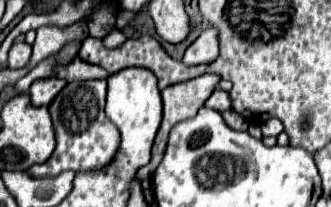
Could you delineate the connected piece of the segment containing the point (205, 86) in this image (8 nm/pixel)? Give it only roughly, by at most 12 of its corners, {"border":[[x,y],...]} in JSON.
{"border":[[207,74],[161,90],[163,122],[151,162],[150,178],[165,152],[169,130],[193,118],[221,76]]}

